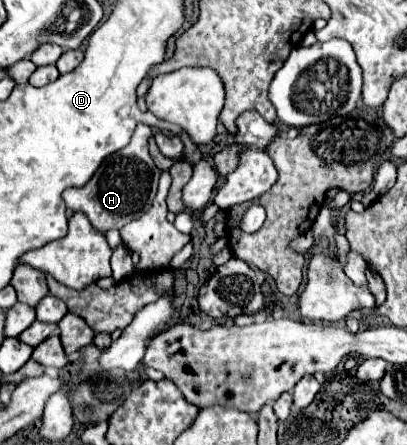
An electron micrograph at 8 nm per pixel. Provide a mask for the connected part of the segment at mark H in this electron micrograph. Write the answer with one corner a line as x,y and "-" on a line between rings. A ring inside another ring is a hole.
139,123
131,137
131,143
127,147
123,147
121,151
113,153
107,161
103,161
99,171
91,177
91,181
87,185
83,185
79,189
73,187
73,189
63,191
63,201
65,201
67,209
85,213
89,217
91,225
99,233
107,233
111,229
121,229
129,221
139,219
143,213
147,213
153,203
153,197
157,193
157,181
161,175
161,171
155,167
155,163
151,161
149,151
147,151
147,141
151,135
153,135
151,127
147,127
145,123

